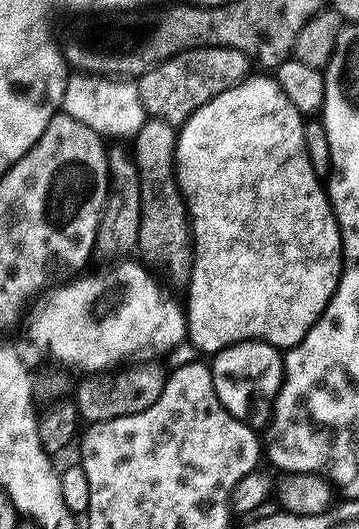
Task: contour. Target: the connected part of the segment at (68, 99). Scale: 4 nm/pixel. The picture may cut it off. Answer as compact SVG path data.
M84 71L73 76L65 82L65 94L61 100L64 113L102 135L123 135L127 139L137 134L139 127L147 120L147 114L132 80L108 79Z

